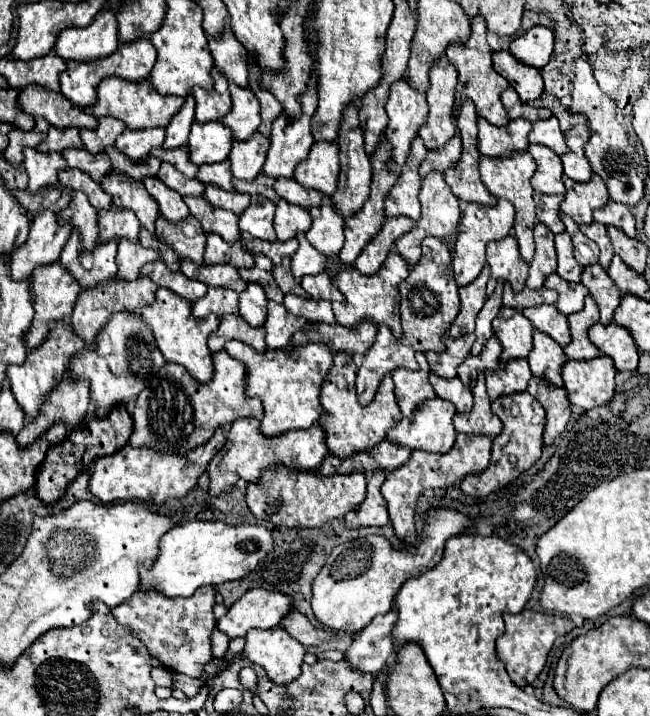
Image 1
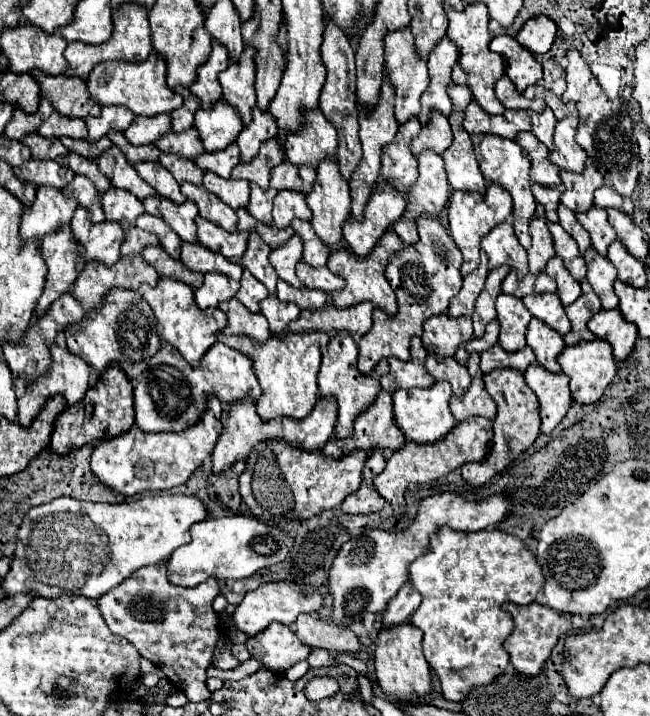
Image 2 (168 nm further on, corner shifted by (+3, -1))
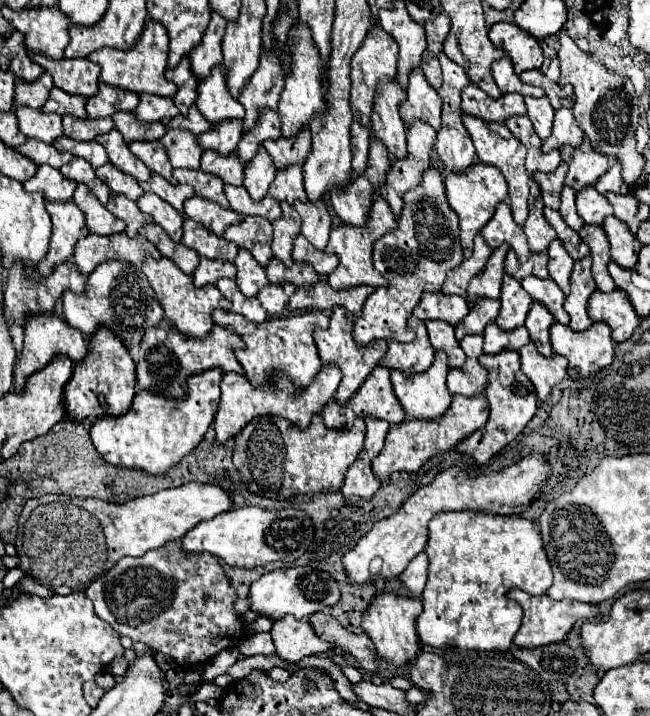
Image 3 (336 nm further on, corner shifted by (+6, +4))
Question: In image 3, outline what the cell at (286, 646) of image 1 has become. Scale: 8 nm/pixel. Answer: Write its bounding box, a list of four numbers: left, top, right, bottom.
[272,617,336,663]

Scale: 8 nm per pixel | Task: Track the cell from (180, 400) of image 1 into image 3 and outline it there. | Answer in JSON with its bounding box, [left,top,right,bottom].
[136,319,242,399]

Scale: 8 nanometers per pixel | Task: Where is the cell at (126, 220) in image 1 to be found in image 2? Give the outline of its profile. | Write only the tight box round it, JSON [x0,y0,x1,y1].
[101,188,145,224]

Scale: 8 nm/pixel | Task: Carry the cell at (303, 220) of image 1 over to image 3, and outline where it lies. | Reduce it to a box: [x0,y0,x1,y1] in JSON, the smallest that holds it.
[268,165,308,203]

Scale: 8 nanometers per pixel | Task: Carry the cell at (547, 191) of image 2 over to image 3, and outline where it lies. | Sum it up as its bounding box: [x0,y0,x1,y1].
[534,163,568,209]

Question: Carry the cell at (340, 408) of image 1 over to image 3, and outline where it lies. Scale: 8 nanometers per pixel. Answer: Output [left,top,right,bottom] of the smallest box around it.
[314,307,388,405]

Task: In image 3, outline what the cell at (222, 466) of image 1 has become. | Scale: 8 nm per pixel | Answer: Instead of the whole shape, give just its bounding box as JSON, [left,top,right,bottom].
[214,365,340,443]

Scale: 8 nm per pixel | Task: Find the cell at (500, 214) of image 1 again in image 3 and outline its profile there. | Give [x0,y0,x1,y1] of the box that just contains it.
[446,163,508,257]

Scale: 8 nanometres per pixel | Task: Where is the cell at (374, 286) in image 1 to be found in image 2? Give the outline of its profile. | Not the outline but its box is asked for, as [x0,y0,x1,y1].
[327,230,403,316]

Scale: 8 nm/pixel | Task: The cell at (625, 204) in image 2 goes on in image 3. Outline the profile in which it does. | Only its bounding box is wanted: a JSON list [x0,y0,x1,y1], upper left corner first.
[596,161,630,193]

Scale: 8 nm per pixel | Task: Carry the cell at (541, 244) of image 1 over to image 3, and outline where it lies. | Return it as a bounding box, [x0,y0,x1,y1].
[524,177,556,251]

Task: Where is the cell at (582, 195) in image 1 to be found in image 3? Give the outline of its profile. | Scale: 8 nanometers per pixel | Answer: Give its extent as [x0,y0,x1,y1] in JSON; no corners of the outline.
[560,137,608,191]

